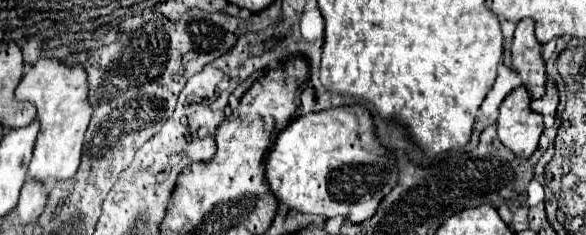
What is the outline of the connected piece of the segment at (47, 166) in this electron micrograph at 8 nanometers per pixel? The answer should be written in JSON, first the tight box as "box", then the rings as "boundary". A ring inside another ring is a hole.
{"box":[16,60,92,182],"boundary":[[[38,60],[16,88],[18,102],[30,102],[36,106],[36,120],[40,122],[34,156],[28,166],[28,178],[46,182],[50,178],[62,182],[72,178],[80,166],[84,134],[92,116],[92,108],[86,100],[86,72],[80,66],[66,68],[58,60]]]}

